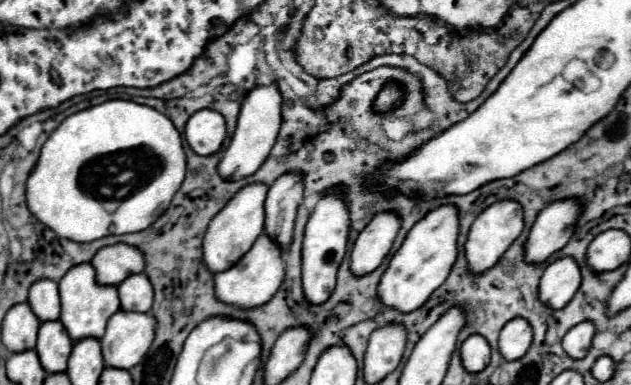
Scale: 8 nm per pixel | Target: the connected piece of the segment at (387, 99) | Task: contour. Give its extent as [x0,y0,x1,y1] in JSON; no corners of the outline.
[374,84,404,112]

